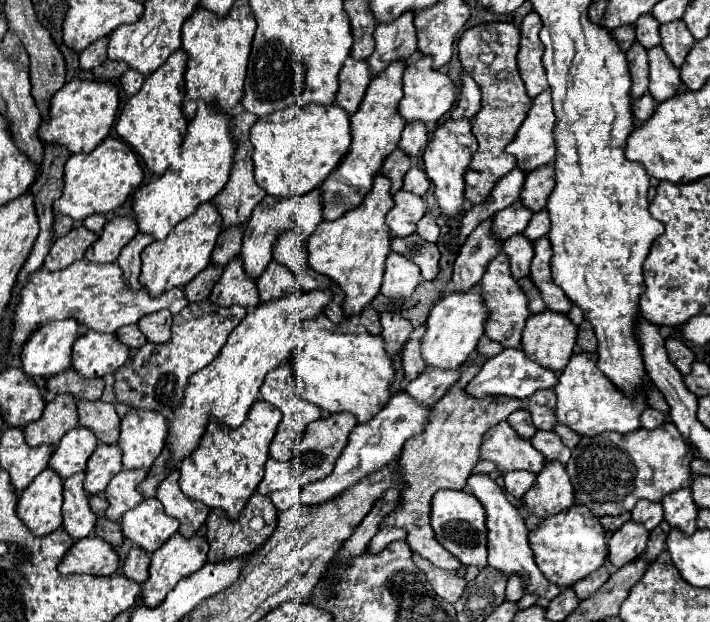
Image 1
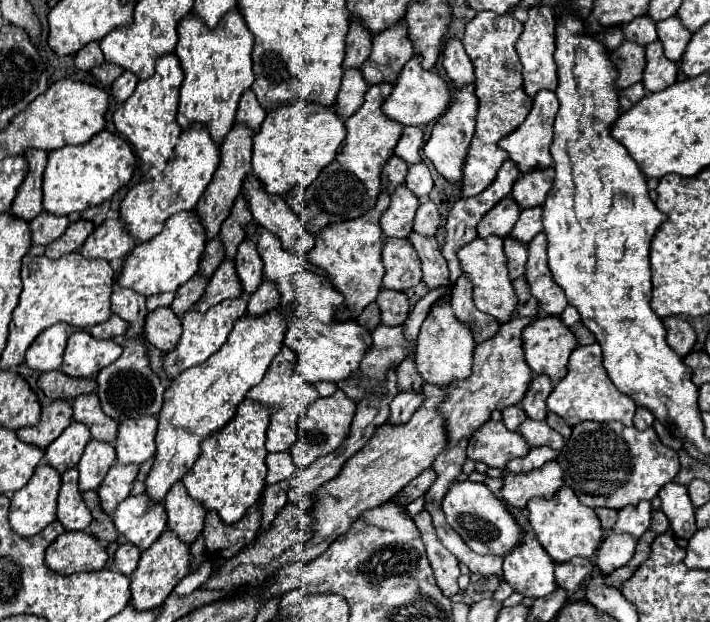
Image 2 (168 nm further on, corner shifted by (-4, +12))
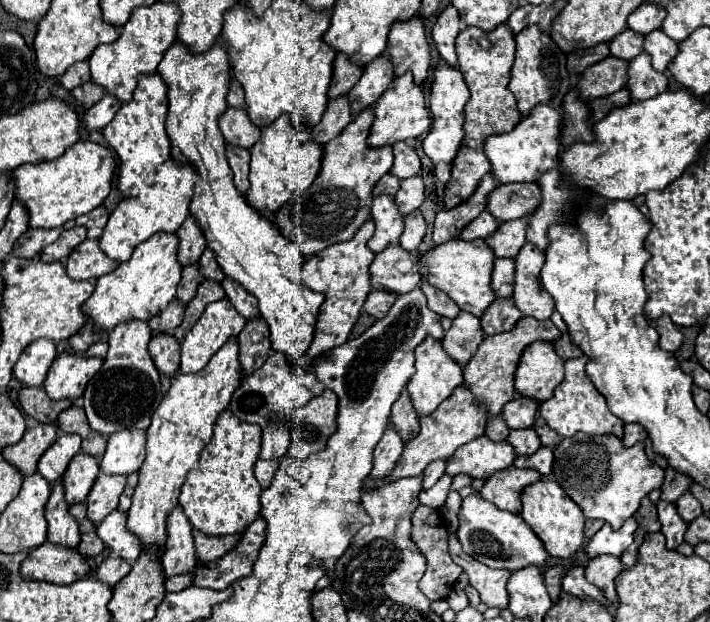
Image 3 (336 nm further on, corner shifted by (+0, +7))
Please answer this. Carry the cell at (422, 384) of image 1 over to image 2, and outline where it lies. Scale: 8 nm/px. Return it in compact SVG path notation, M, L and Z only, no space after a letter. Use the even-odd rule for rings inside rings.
M398 392L398 396L394 398L394 402L390 404L392 412L390 412L390 422L394 424L404 424L406 420L410 420L412 412L418 410L426 400L424 392Z

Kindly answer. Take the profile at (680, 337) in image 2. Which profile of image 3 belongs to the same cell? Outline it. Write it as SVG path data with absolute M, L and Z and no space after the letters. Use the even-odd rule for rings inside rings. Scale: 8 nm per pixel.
M664 313L662 317L650 321L652 327L658 331L660 335L660 347L664 351L676 351L682 345L682 333L676 329L676 325L670 321L670 317Z

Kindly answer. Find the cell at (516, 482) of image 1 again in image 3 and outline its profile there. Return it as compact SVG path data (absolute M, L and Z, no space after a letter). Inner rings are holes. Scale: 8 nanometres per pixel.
M540 447L530 457L518 456L513 464L518 468L536 469L540 475L548 475L552 471L552 461L554 461L554 449L552 447Z

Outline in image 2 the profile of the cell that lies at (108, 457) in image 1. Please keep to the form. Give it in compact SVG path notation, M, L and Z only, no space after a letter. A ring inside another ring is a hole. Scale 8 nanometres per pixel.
M90 440L86 444L86 450L80 458L78 472L80 472L80 490L96 490L110 466L116 462L116 452L110 442L100 442L100 440Z

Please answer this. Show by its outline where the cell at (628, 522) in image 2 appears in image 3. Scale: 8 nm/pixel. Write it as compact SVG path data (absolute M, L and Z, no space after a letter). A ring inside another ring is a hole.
M630 517L618 531L610 529L610 525L602 525L602 529L586 543L584 553L588 559L594 559L596 555L614 555L620 557L622 551L634 541L636 521Z

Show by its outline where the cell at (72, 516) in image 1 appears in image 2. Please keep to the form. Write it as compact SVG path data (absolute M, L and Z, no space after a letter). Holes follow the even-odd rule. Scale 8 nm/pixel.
M68 468L62 474L62 490L58 496L58 520L66 530L88 530L92 516L78 488L78 470Z

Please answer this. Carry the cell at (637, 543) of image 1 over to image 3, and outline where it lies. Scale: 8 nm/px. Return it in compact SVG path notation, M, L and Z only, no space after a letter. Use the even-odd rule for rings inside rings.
M596 557L594 561L588 561L588 565L586 565L586 581L594 583L598 589L602 589L606 601L618 603L614 579L622 569L624 569L624 565L618 557Z

